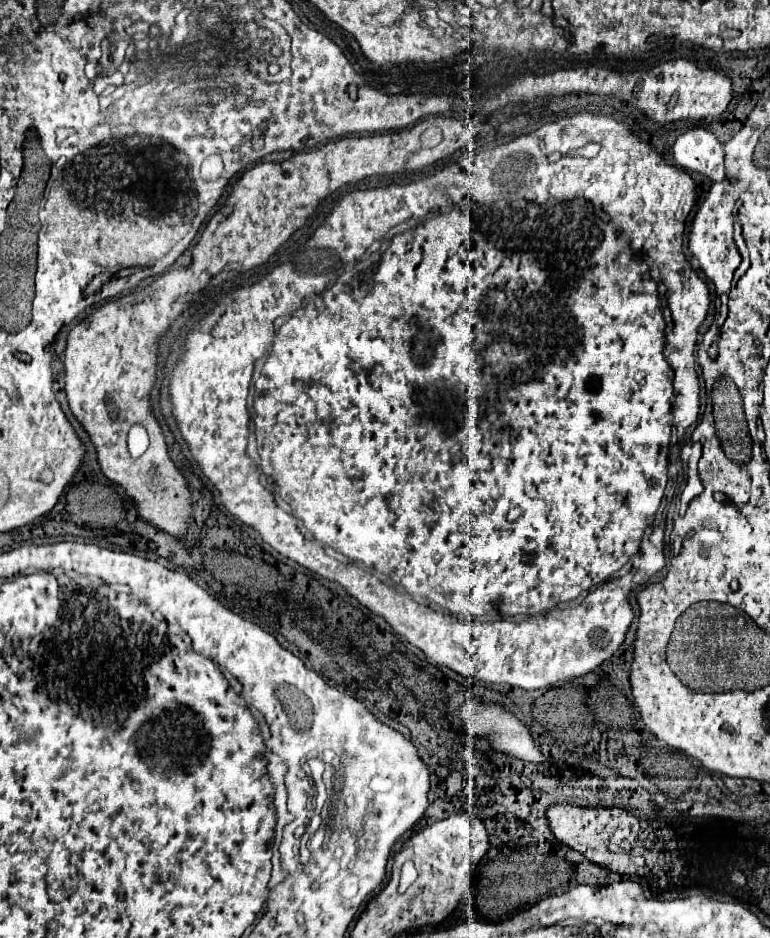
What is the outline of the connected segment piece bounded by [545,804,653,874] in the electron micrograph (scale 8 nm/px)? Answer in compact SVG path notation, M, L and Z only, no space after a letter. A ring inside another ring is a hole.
M553 804L547 806L545 816L551 832L559 842L569 846L571 850L577 850L585 858L589 858L595 864L601 864L603 868L609 868L619 874L619 860L625 860L627 852L635 844L651 844L651 824L645 820L639 820L631 812L623 810L623 820L619 820L621 808L579 808L569 804Z

